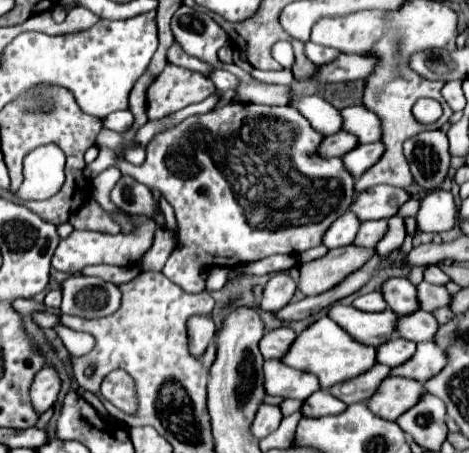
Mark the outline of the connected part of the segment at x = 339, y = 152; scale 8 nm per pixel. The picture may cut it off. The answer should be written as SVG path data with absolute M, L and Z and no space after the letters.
M345 131L333 133L325 137L319 145L319 155L321 157L343 157L347 151L351 151L357 145L357 139Z

